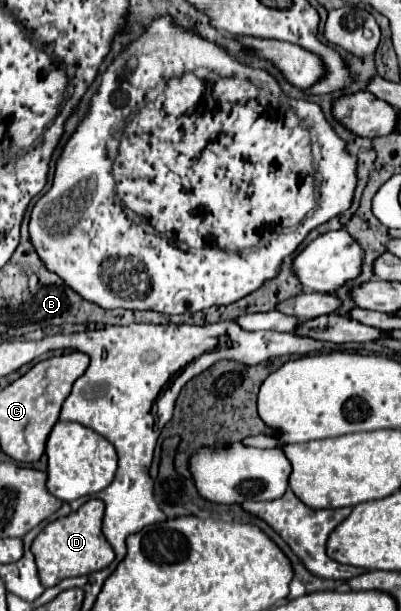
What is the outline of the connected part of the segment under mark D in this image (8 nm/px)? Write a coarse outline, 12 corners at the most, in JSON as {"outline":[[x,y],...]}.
{"outline":[[104,503],[48,523],[32,543],[44,587],[114,561]]}

